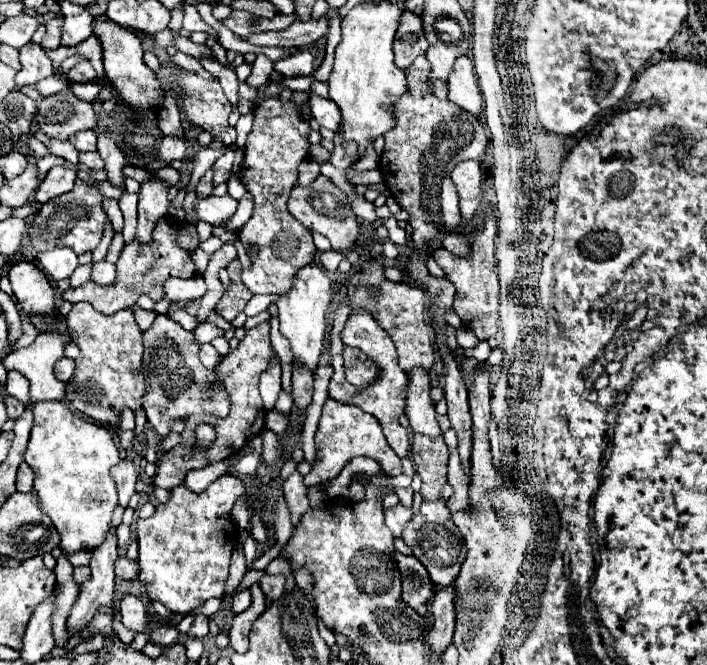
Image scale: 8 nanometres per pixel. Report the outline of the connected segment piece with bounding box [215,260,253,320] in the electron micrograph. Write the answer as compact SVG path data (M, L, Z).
M235 260L235 262L229 264L229 268L231 268L231 274L235 274L235 280L229 284L229 288L227 288L225 296L219 300L215 312L217 312L219 316L225 316L227 320L233 320L233 316L237 316L239 312L243 312L245 304L253 298L253 294L251 294L251 290L245 288L245 286L241 284L241 280L239 280L241 264Z

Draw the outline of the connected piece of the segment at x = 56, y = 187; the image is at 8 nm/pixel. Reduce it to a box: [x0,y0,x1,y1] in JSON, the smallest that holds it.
[35,166,77,204]

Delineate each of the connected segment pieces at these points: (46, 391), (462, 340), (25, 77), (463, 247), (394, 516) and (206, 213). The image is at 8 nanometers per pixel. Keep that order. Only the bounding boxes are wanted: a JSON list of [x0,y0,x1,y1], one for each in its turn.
[[3,318,73,402],[457,328,479,348],[15,42,53,88],[443,234,469,256],[385,504,413,538],[195,194,237,226]]

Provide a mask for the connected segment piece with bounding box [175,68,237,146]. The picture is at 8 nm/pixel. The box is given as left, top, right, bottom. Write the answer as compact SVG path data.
M177 68L175 70L177 76L179 76L179 88L181 88L181 94L179 94L179 100L183 104L183 110L189 118L189 122L195 126L195 128L201 128L201 130L207 130L211 136L219 138L225 146L233 146L235 144L235 128L229 126L227 118L233 110L237 110L235 104L231 104L221 88L221 82L219 78L203 78L199 76L197 72L191 72L191 70L183 70L183 68Z

